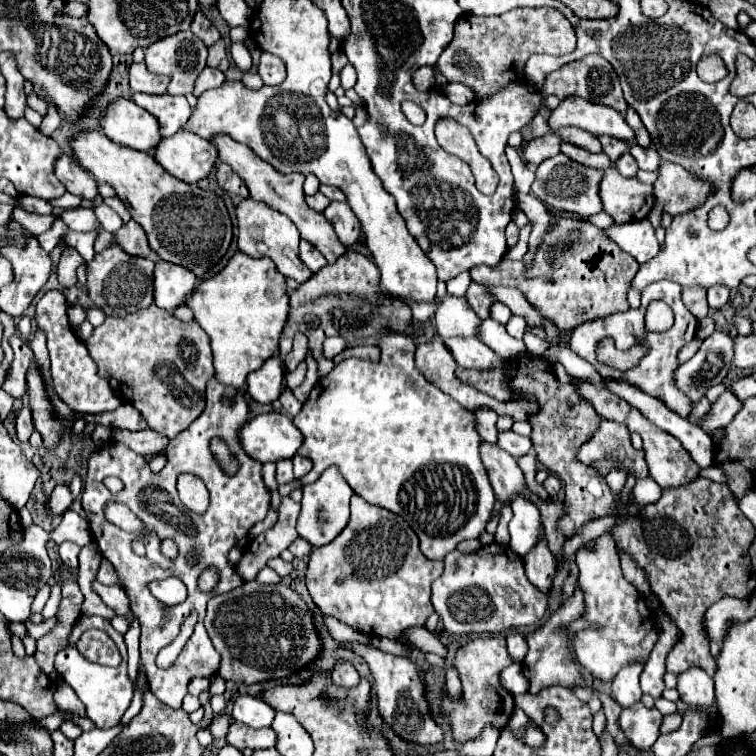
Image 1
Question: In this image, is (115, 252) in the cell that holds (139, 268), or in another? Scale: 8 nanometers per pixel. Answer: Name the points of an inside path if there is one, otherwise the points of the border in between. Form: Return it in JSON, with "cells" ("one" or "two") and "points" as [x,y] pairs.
{"cells":"one","points":[[124,265]]}

